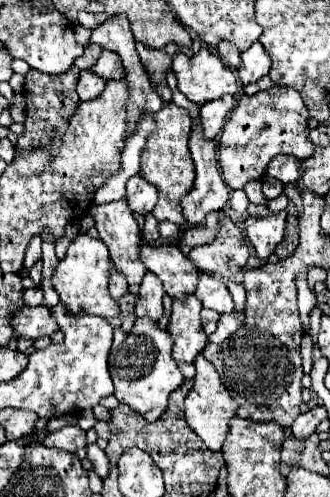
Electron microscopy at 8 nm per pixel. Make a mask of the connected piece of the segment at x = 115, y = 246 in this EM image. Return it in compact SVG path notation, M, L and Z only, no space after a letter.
M119 199L119 201L113 201L113 203L107 203L107 205L93 205L89 209L89 213L95 217L95 229L99 231L99 237L101 241L109 247L109 253L111 253L111 259L115 261L117 269L127 277L127 283L129 283L129 291L133 295L139 293L139 283L141 279L145 277L147 269L145 265L141 263L139 259L139 243L141 243L141 235L139 235L139 227L137 227L137 221L127 205L127 199Z

